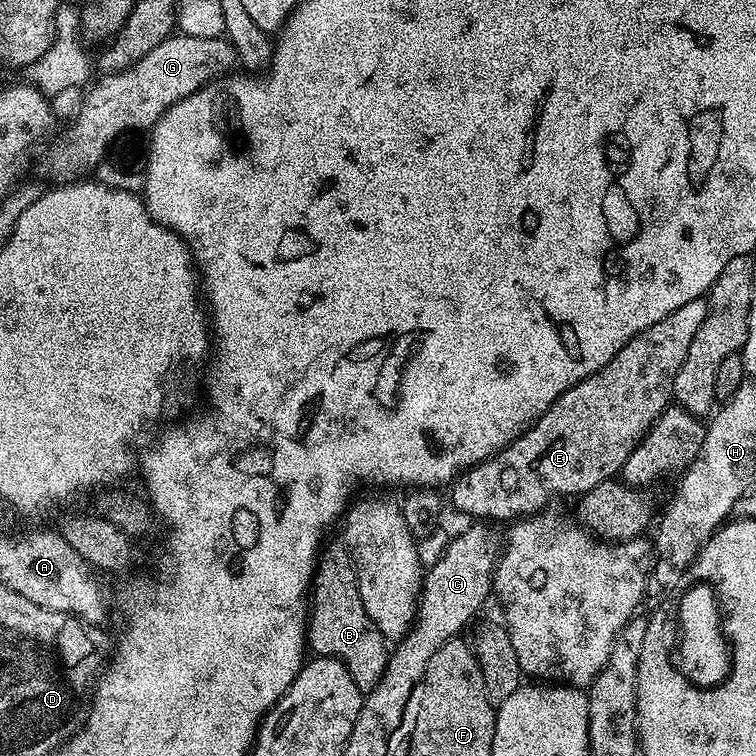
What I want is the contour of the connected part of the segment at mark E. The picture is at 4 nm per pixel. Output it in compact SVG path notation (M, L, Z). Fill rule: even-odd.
M707 299L691 300L686 302L686 306L678 306L674 314L662 318L662 322L654 322L654 326L630 338L630 342L626 342L626 346L622 346L622 350L618 350L618 354L614 354L602 370L566 390L566 394L557 398L550 410L535 420L516 441L507 444L496 456L456 477L450 485L453 506L484 522L512 522L545 511L555 496L579 498L594 486L613 479L623 469L626 458L630 458L650 426L654 426L656 419L673 403L674 378L678 370L682 370L682 362L686 362L686 354L690 351L690 342L694 342L694 334L698 334L698 326L702 326L707 313Z

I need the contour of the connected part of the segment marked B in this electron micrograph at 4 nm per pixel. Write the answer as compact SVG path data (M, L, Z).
M343 546L325 547L317 559L310 589L306 644L311 651L313 648L316 656L333 656L335 660L341 660L362 690L373 688L388 665L389 645L378 626L374 626L370 614L366 614L366 606L362 606L356 571Z

